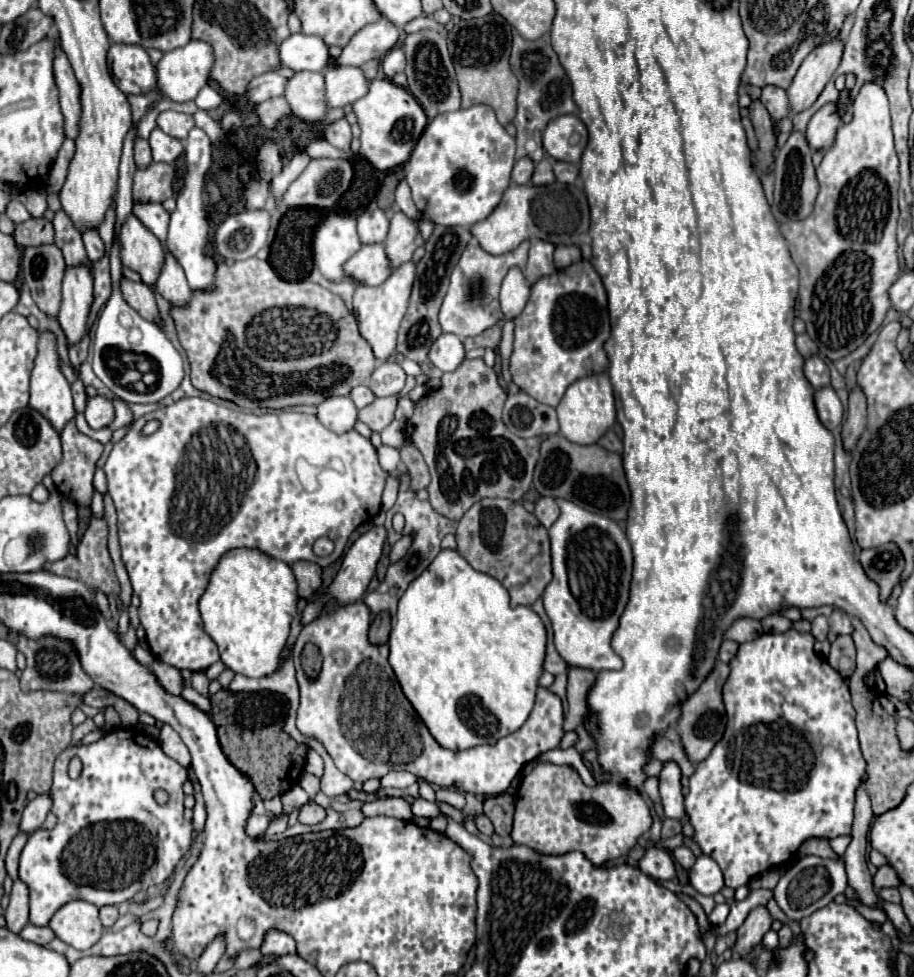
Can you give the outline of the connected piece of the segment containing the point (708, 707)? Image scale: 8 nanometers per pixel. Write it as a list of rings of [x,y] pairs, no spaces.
[[[715,662],[713,670],[707,674],[707,678],[699,686],[699,690],[689,694],[689,698],[681,704],[681,718],[677,722],[677,732],[679,732],[679,738],[685,746],[685,756],[693,764],[705,760],[709,756],[711,748],[723,736],[727,718],[725,718],[725,708],[723,708],[723,702],[721,702],[721,686],[723,686],[727,674],[729,674],[729,666],[725,662]]]

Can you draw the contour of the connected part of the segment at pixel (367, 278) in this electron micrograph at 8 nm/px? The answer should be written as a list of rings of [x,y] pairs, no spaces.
[[[383,244],[361,246],[361,250],[345,262],[345,274],[361,284],[379,286],[391,274]]]

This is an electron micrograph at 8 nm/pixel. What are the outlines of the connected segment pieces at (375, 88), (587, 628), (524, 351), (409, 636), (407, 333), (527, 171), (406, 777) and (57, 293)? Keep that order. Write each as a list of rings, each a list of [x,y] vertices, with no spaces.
[[[375,78],[369,82],[369,92],[353,102],[353,112],[361,128],[361,156],[367,158],[377,170],[391,170],[409,160],[417,138],[421,136],[427,116],[419,102],[401,86],[387,78]]]
[[[559,498],[557,504],[561,516],[549,528],[553,580],[543,592],[555,648],[569,666],[593,672],[619,670],[623,662],[613,652],[611,638],[625,610],[625,602],[629,602],[629,578],[633,574],[631,546],[617,522],[593,514],[569,500]]]
[[[579,260],[533,284],[525,310],[515,318],[511,378],[537,402],[555,408],[565,390],[577,378],[589,374],[583,366],[587,358],[591,360],[593,374],[609,368],[609,358],[603,350],[609,334],[611,324],[603,282],[591,262]]]
[[[441,550],[437,554],[437,558],[429,564],[429,568],[409,584],[409,588],[405,590],[405,594],[399,600],[395,626],[391,628],[391,636],[389,636],[389,664],[397,676],[397,682],[403,690],[403,694],[409,698],[411,706],[417,710],[419,718],[425,722],[425,726],[429,728],[429,732],[437,740],[437,744],[443,748],[449,748],[449,750],[467,750],[467,748],[473,748],[479,744],[493,744],[499,738],[515,732],[517,728],[523,726],[523,722],[527,720],[527,716],[533,710],[537,680],[543,672],[545,642],[547,642],[545,626],[543,626],[541,618],[529,606],[511,608],[509,606],[509,592],[495,578],[473,570],[455,550]]]
[[[435,226],[431,238],[425,244],[425,256],[417,264],[417,278],[413,284],[409,310],[401,322],[399,338],[397,338],[397,352],[403,354],[405,358],[417,362],[417,364],[423,364],[427,360],[427,352],[429,352],[431,344],[441,336],[441,326],[439,326],[437,314],[439,314],[443,296],[445,296],[447,286],[449,286],[449,274],[451,274],[453,266],[459,262],[459,256],[471,238],[473,236],[471,236],[469,228]]]
[[[521,158],[515,162],[513,172],[511,172],[511,182],[515,184],[529,184],[531,176],[533,176],[533,168],[535,164],[531,164],[529,158]]]
[[[391,770],[389,774],[385,774],[381,778],[381,788],[407,788],[415,782],[417,778],[411,774],[411,772],[397,772],[397,770]]]
[[[55,244],[31,246],[23,250],[23,278],[31,288],[37,306],[55,316],[61,304],[61,280],[65,270],[65,260]]]

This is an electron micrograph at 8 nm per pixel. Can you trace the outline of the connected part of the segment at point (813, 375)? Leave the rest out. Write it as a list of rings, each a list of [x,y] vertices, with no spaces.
[[[819,356],[807,358],[805,366],[803,366],[803,372],[805,372],[805,378],[809,380],[809,384],[813,388],[829,386],[829,368],[827,368],[827,364]]]

